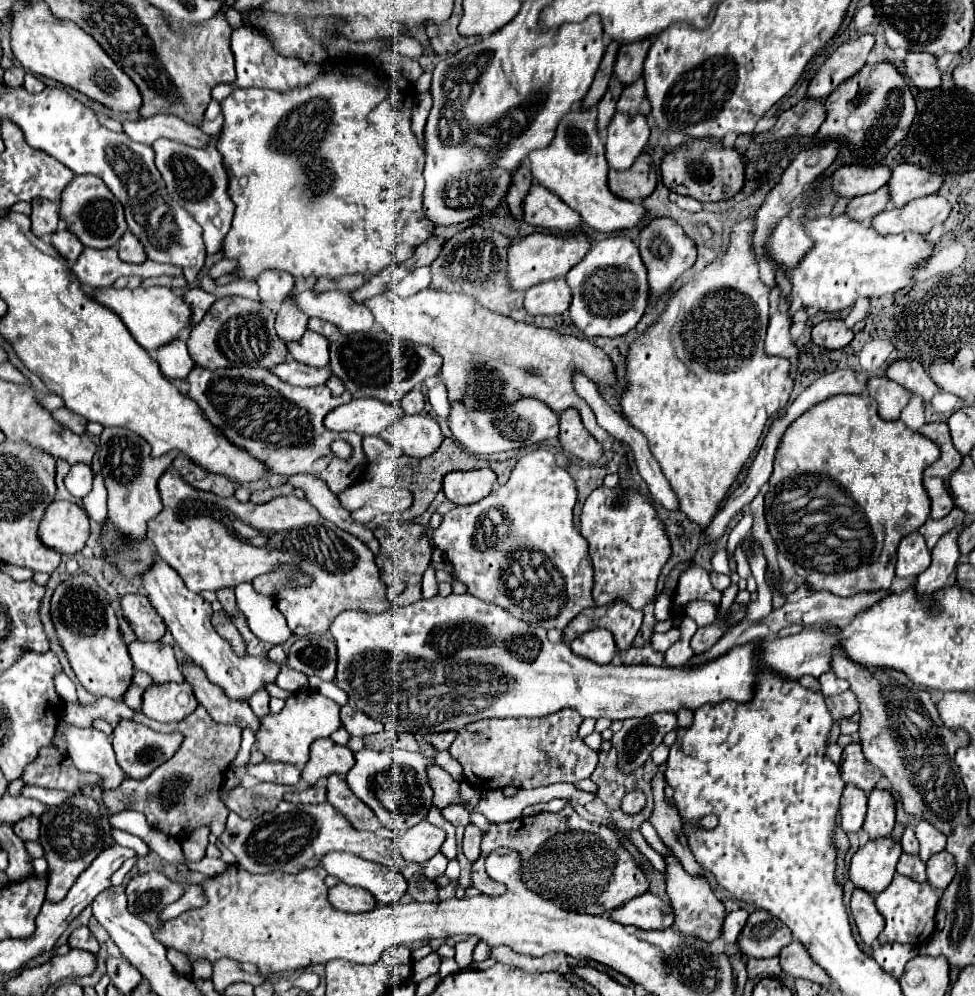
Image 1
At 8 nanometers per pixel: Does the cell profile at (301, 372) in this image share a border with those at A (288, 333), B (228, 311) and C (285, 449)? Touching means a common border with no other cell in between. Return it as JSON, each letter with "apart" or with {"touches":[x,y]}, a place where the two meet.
{"A":"apart","B":{"touches":[280,362]},"C":{"touches":[294,384]}}

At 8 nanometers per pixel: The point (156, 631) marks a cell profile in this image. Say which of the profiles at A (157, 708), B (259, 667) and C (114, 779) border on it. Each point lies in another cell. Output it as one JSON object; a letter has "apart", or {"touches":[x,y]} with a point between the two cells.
{"A":"apart","B":{"touches":[156,612]},"C":"apart"}

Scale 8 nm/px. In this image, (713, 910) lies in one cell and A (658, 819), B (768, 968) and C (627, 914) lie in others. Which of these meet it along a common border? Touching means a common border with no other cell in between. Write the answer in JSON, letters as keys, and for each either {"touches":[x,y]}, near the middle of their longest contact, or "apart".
{"A":{"touches":[684,868]},"B":"apart","C":{"touches":[674,915]}}

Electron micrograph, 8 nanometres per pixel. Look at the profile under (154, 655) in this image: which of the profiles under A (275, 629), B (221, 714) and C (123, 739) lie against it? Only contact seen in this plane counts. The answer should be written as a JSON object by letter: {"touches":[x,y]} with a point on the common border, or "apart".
{"A":"apart","B":{"touches":[181,672]},"C":"apart"}

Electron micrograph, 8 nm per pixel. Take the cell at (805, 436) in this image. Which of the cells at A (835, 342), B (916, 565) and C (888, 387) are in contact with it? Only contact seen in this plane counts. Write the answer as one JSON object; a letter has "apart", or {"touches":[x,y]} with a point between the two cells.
{"A":"apart","B":{"touches":[897,547]},"C":{"touches":[878,409]}}

